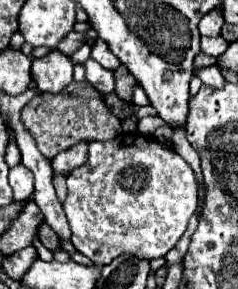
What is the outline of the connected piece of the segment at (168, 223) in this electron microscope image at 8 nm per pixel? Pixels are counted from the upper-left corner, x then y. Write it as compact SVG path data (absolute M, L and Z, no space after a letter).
M123 133L111 141L91 143L87 161L67 175L67 197L63 201L71 229L71 243L95 265L109 265L123 253L131 253L143 259L157 259L167 255L185 233L195 207L197 181L191 167L175 151L141 133Z

